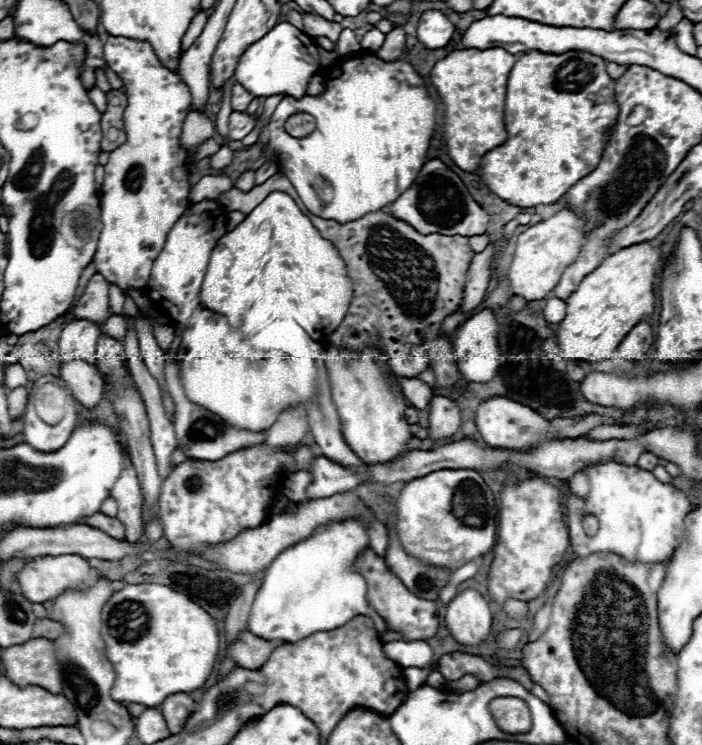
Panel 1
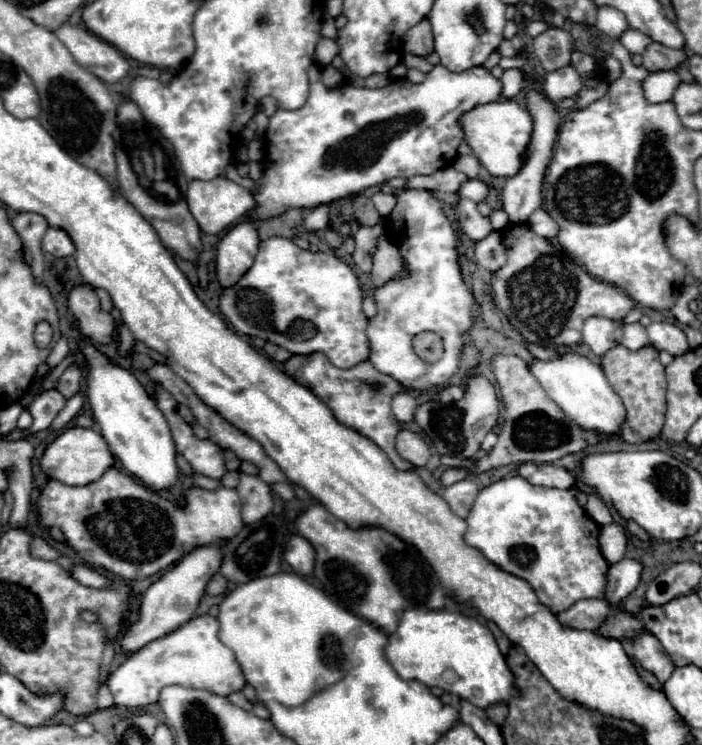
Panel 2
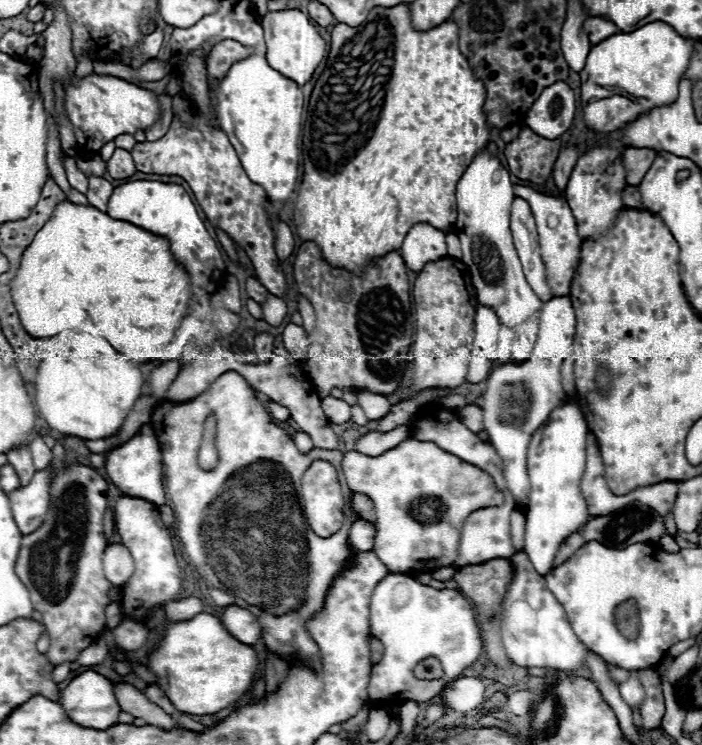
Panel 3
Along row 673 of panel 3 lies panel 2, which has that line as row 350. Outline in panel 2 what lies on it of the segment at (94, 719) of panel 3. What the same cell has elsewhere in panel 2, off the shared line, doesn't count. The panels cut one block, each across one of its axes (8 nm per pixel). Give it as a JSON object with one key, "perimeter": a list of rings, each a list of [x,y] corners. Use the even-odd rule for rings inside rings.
{"perimeter":[[[80,342],[80,346],[90,364],[88,392],[86,392],[88,402],[92,406],[96,426],[104,436],[110,452],[146,488],[156,492],[172,488],[178,480],[178,464],[176,464],[178,452],[170,434],[170,426],[156,408],[156,402],[146,394],[144,386],[128,370],[114,366],[94,346],[86,342]]]}

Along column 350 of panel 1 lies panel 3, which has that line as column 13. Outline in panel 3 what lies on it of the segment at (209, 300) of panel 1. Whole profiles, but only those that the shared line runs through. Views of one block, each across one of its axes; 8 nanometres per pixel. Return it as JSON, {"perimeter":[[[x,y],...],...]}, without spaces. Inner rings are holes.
{"perimeter":[[[62,202],[40,234],[36,234],[32,246],[24,250],[20,270],[12,280],[12,298],[24,330],[34,338],[50,338],[64,330],[88,332],[106,338],[124,358],[144,362],[150,358],[172,358],[170,346],[190,316],[192,284],[186,268],[172,256],[168,238],[130,222],[114,220],[94,206]],[[48,306],[70,306],[72,310],[32,310]]]}

